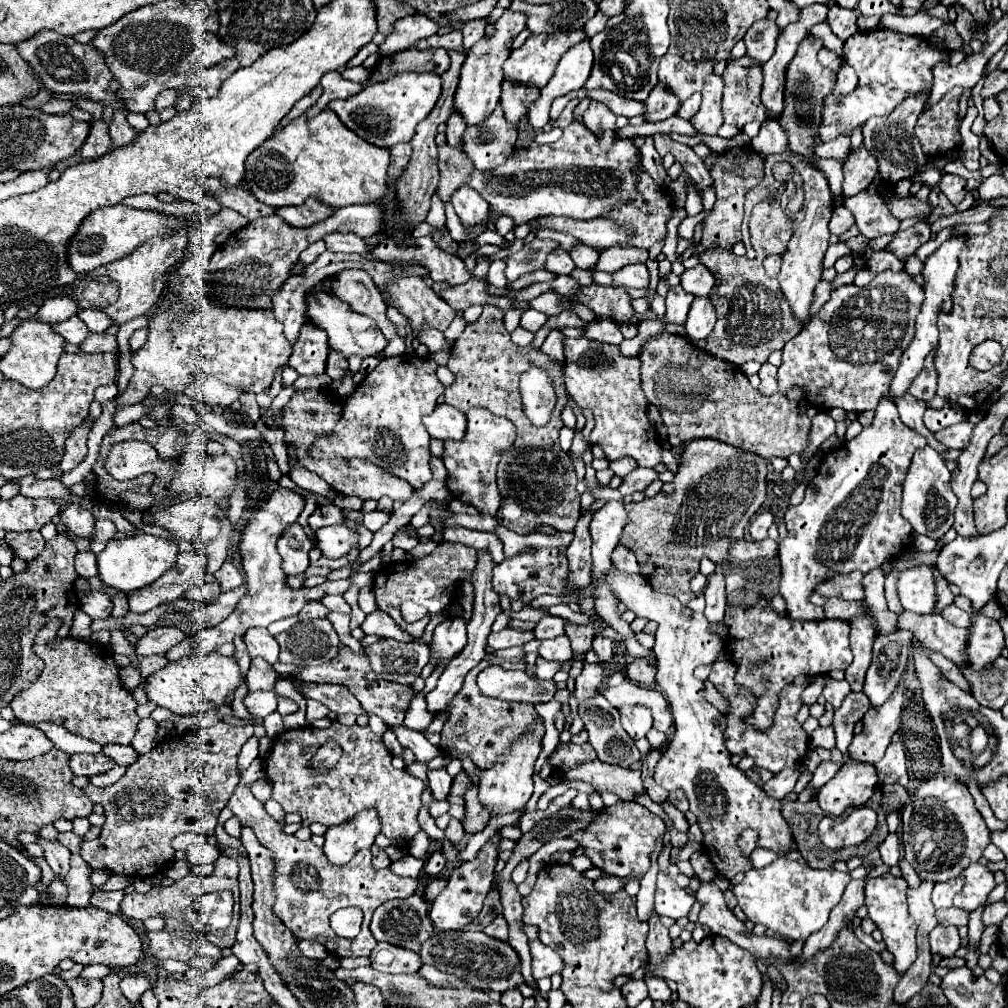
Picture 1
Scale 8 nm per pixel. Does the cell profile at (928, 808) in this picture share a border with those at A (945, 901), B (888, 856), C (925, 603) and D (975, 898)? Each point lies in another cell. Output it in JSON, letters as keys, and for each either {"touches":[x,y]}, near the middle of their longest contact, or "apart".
{"A":{"touches":[946,881]},"B":{"touches":[900,844]},"C":"apart","D":{"touches":[966,867]}}

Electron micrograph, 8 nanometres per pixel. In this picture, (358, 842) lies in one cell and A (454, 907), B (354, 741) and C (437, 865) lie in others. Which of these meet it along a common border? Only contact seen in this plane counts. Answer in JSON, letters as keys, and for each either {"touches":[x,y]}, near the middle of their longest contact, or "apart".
{"A":"apart","B":{"touches":[361,811]},"C":"apart"}

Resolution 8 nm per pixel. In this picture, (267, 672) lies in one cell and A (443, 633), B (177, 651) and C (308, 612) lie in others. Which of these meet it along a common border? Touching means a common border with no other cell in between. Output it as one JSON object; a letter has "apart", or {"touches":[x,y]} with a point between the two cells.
{"A":"apart","B":"apart","C":"apart"}

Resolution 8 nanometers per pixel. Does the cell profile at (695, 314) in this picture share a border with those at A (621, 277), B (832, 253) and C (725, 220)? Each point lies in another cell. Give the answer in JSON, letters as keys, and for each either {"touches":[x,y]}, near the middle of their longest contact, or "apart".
{"A":"apart","B":"apart","C":"apart"}

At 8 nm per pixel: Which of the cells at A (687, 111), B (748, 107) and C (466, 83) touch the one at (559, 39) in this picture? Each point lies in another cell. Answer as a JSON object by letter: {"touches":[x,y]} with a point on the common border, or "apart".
{"A":"apart","B":"apart","C":{"touches":[503,64]}}

